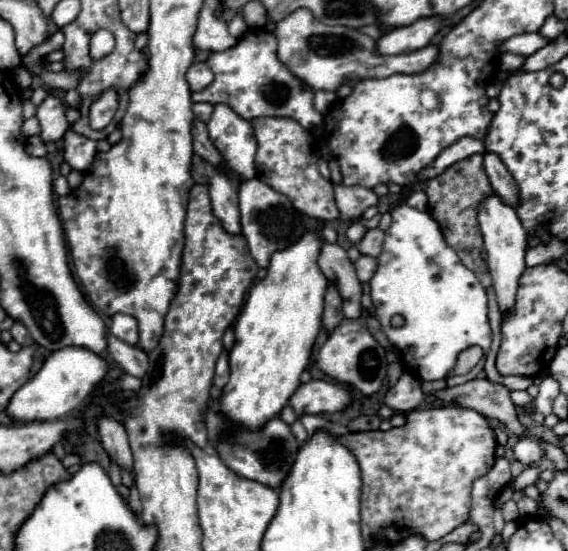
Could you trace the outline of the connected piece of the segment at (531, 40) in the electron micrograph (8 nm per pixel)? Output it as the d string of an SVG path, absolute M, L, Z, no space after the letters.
M531 32L531 34L513 36L513 38L505 40L505 42L501 42L499 52L513 52L513 54L519 54L519 56L525 56L527 58L527 56L535 54L537 50L541 50L547 44L549 44L547 38L543 38L537 32Z

